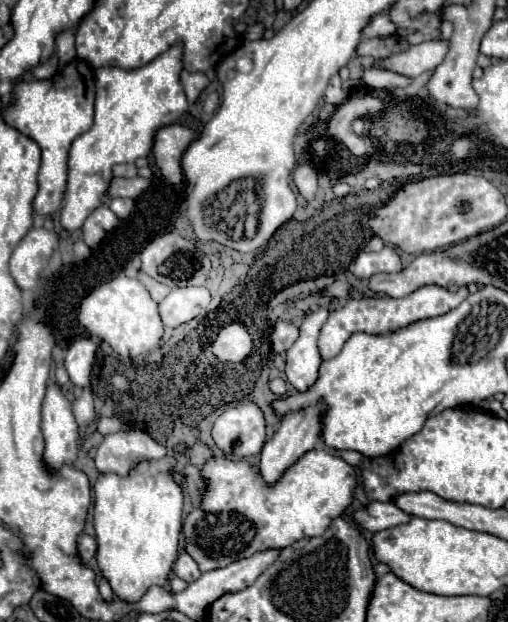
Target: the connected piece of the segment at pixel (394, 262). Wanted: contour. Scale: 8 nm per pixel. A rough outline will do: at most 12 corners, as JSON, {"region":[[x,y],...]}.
{"region":[[390,246],[362,252],[350,272],[366,280],[376,272],[400,272],[400,256]]}

